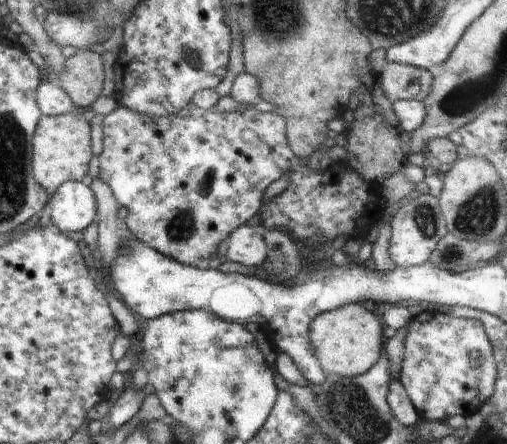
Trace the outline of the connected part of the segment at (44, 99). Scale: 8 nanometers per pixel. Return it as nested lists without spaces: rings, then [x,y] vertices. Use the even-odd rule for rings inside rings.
[[[41,81],[35,94],[37,94],[37,106],[43,115],[71,114],[77,109],[71,102],[71,95],[60,84]]]

